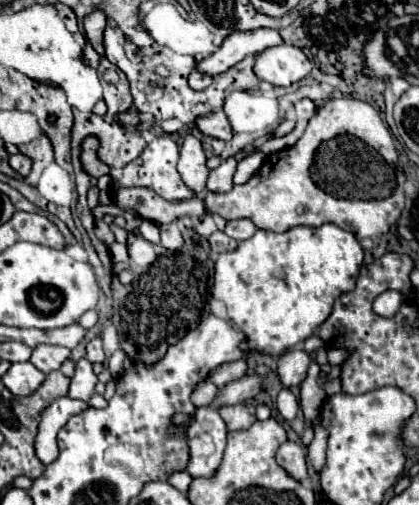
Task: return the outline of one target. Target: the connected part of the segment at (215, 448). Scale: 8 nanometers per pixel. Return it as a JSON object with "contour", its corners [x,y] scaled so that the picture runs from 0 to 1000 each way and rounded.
{"contour":[[[475,806],[461,842],[446,853],[456,909],[446,933],[456,945],[504,945],[532,909],[542,881],[542,842],[527,822],[499,806]]]}

